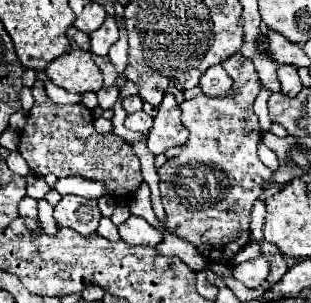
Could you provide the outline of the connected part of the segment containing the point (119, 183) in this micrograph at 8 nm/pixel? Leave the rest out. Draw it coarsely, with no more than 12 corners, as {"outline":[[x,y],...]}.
{"outline":[[33,84],[19,152],[37,176],[107,182],[133,196],[139,158],[97,134],[85,104],[59,106]]}

